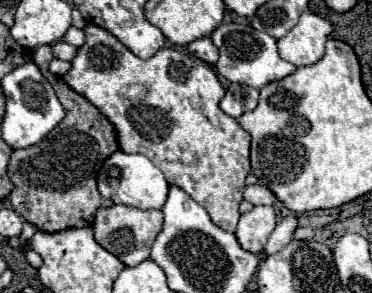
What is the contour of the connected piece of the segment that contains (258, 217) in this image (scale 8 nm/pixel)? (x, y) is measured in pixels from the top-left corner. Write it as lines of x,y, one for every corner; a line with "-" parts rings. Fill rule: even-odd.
255,206
253,210
241,214
239,226
237,226
237,240
239,244
249,252
261,252
269,234
275,228
277,214
273,206

